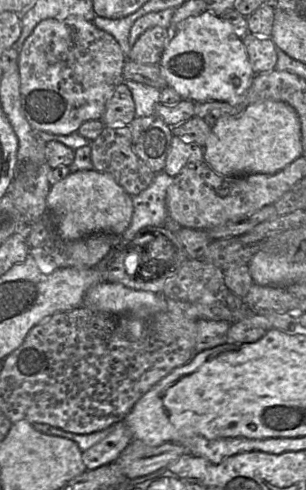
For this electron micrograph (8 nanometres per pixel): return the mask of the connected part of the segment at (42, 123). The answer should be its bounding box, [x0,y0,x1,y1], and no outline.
[18,16,126,135]

